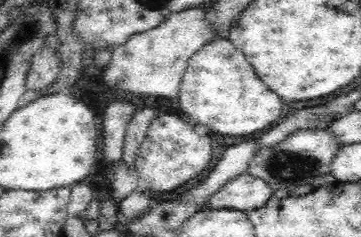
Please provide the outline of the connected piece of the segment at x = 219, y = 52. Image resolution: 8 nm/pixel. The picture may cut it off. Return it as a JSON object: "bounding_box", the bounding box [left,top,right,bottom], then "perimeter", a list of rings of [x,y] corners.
{"bounding_box":[179,37,282,137],"perimeter":[[[216,37],[190,57],[180,83],[179,105],[191,124],[206,125],[212,133],[242,137],[266,131],[282,119],[282,101],[254,73],[242,51],[228,38]]]}

